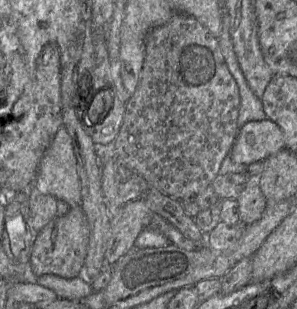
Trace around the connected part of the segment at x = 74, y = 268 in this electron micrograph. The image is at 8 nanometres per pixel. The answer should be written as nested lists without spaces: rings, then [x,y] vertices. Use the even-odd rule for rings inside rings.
[[[70,207],[67,214],[56,215],[39,232],[30,255],[31,271],[36,277],[53,274],[63,278],[75,278],[84,272],[89,243],[89,225],[81,207]]]

